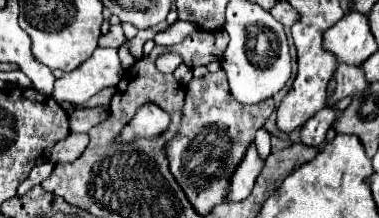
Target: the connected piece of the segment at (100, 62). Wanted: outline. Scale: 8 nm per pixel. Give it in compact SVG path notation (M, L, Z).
M97 47L93 57L81 67L65 73L56 79L53 88L53 99L57 103L85 103L97 91L105 87L115 87L123 77L117 49Z

